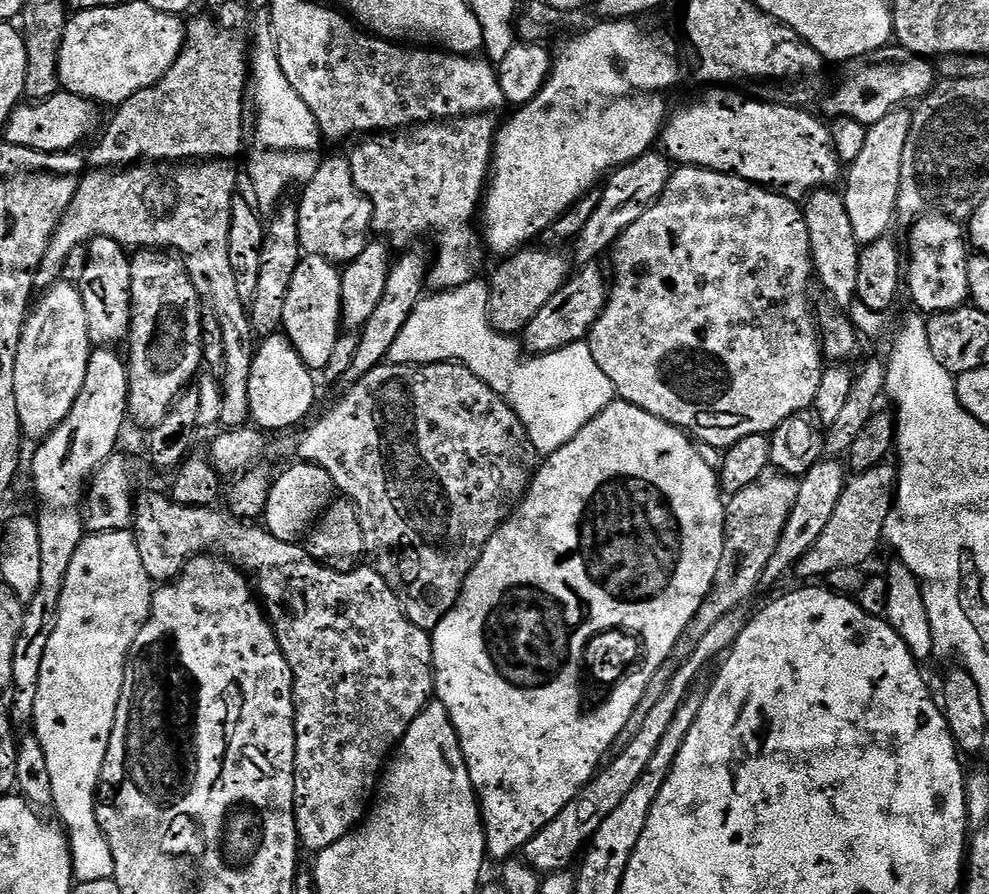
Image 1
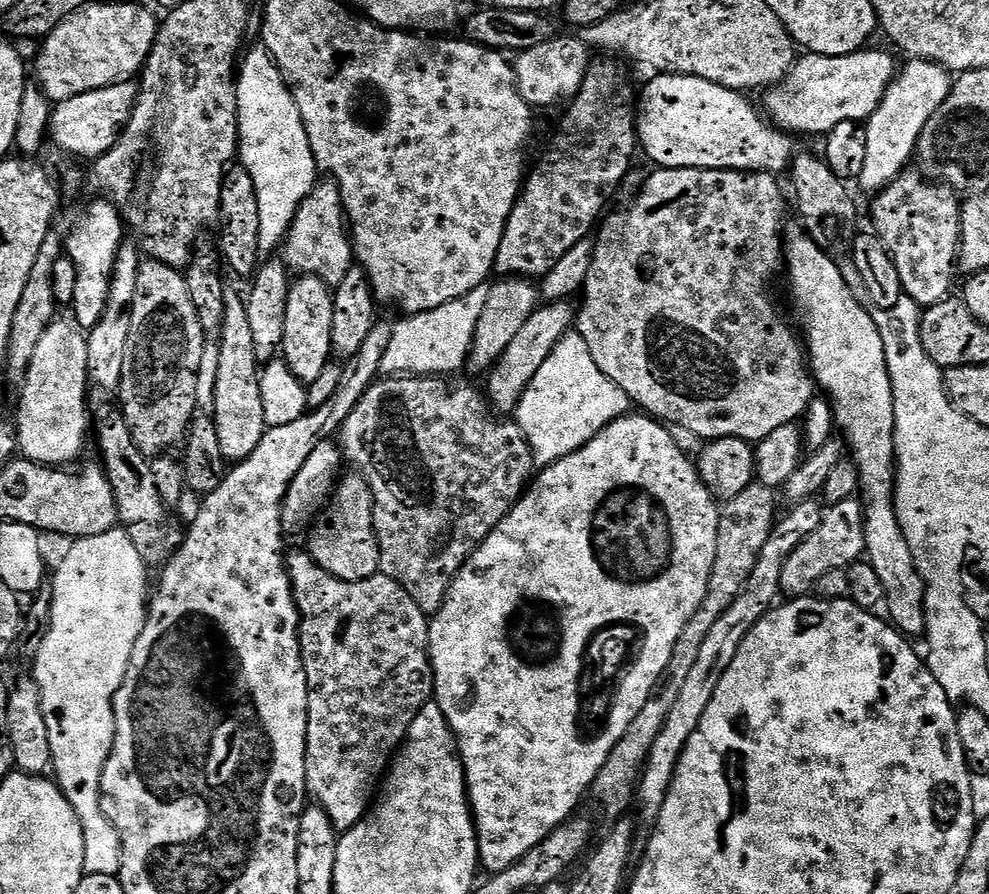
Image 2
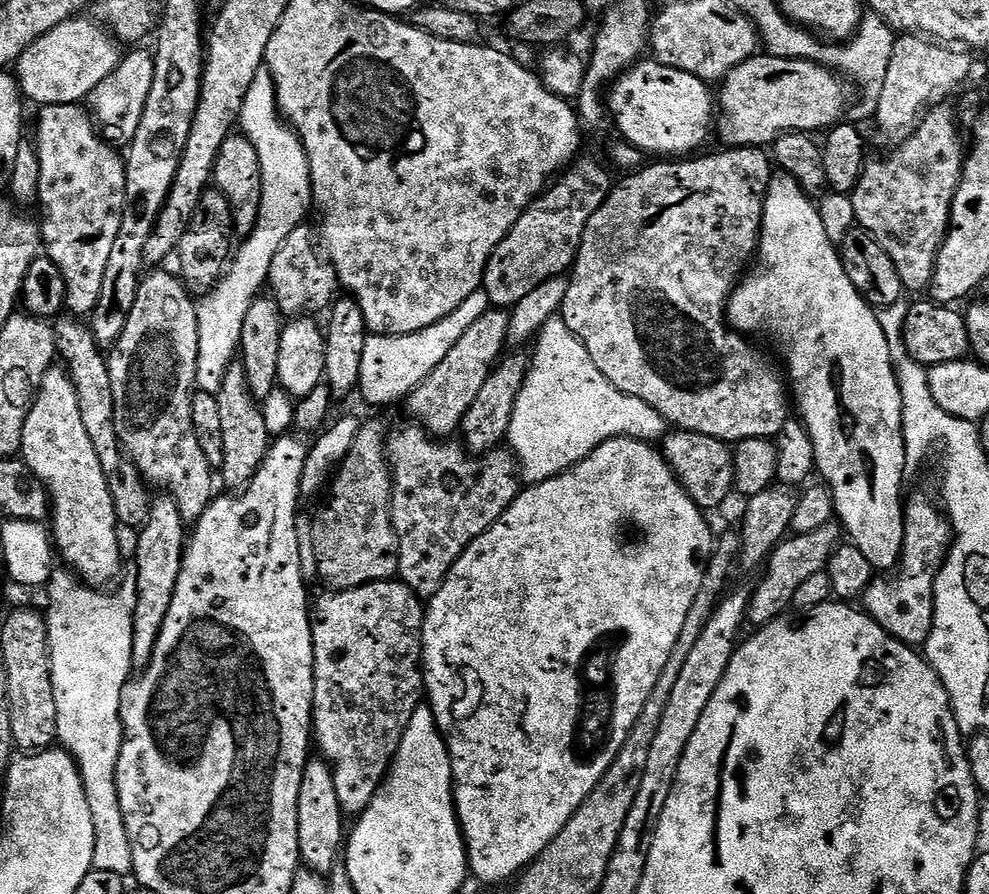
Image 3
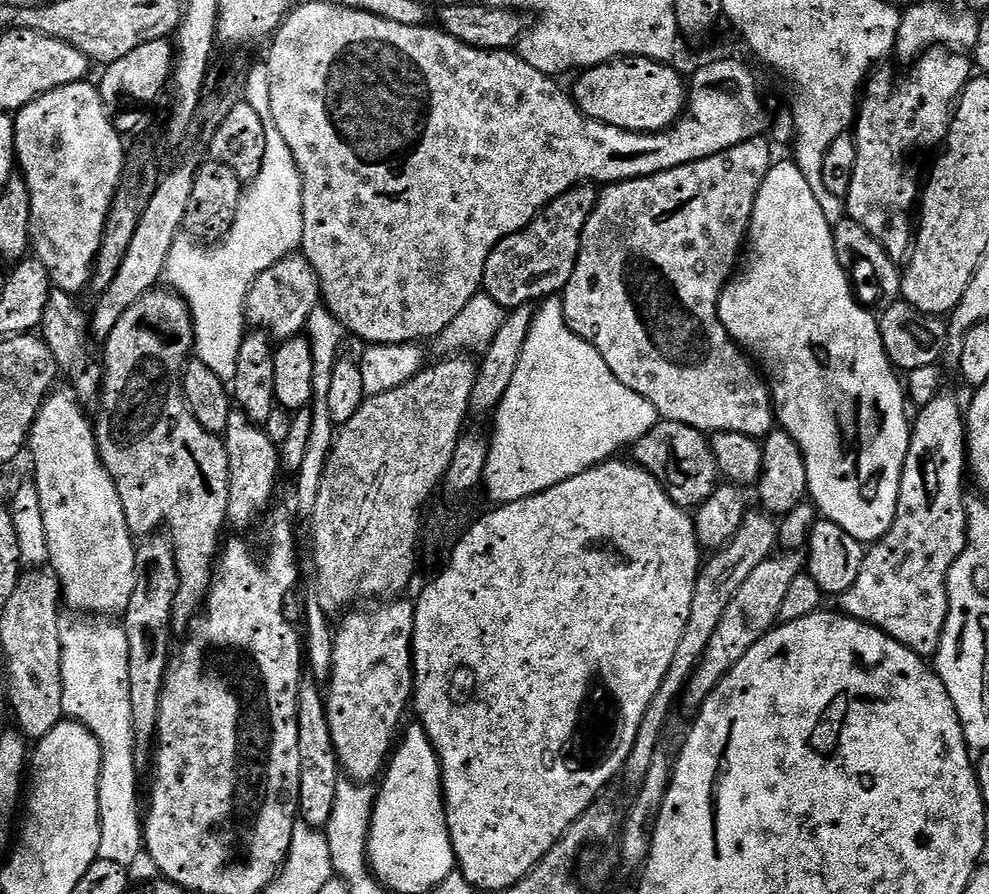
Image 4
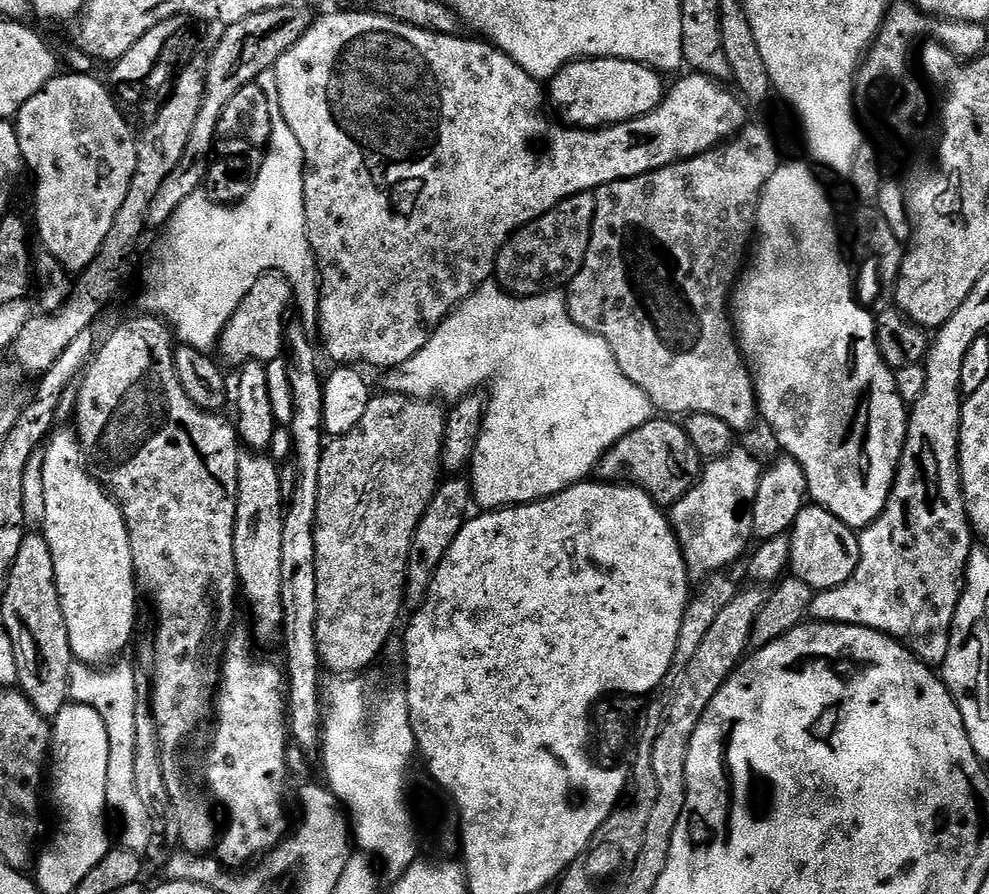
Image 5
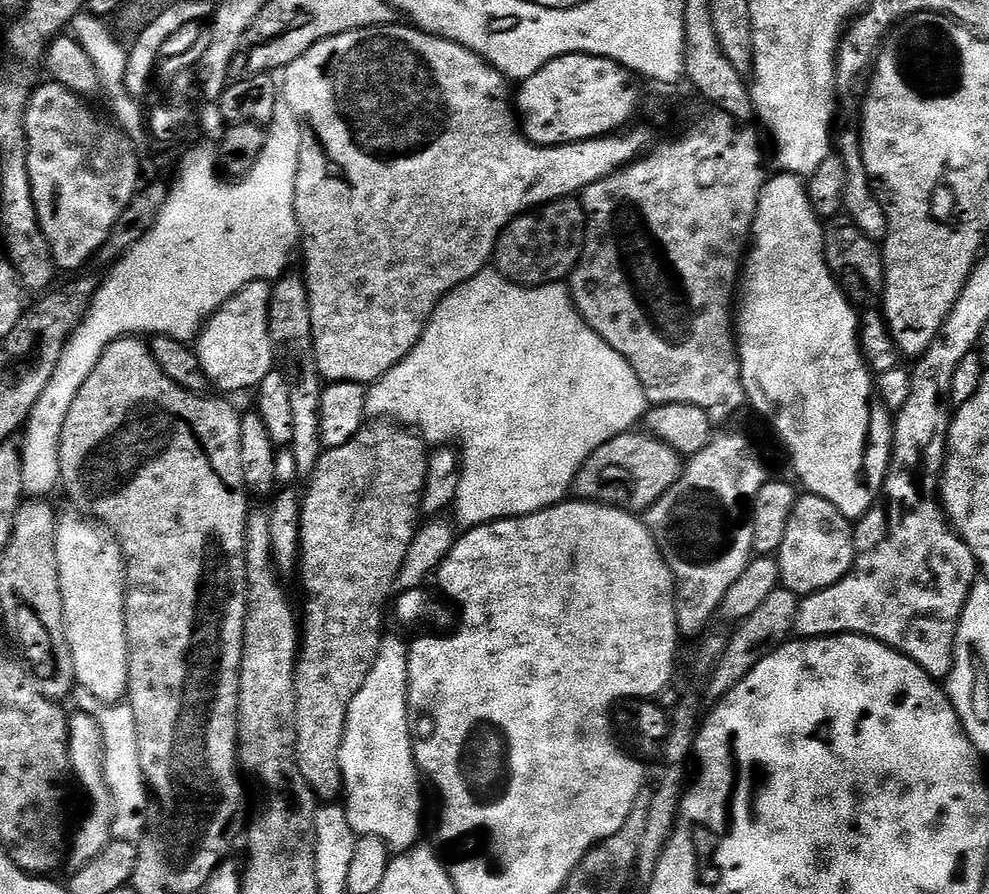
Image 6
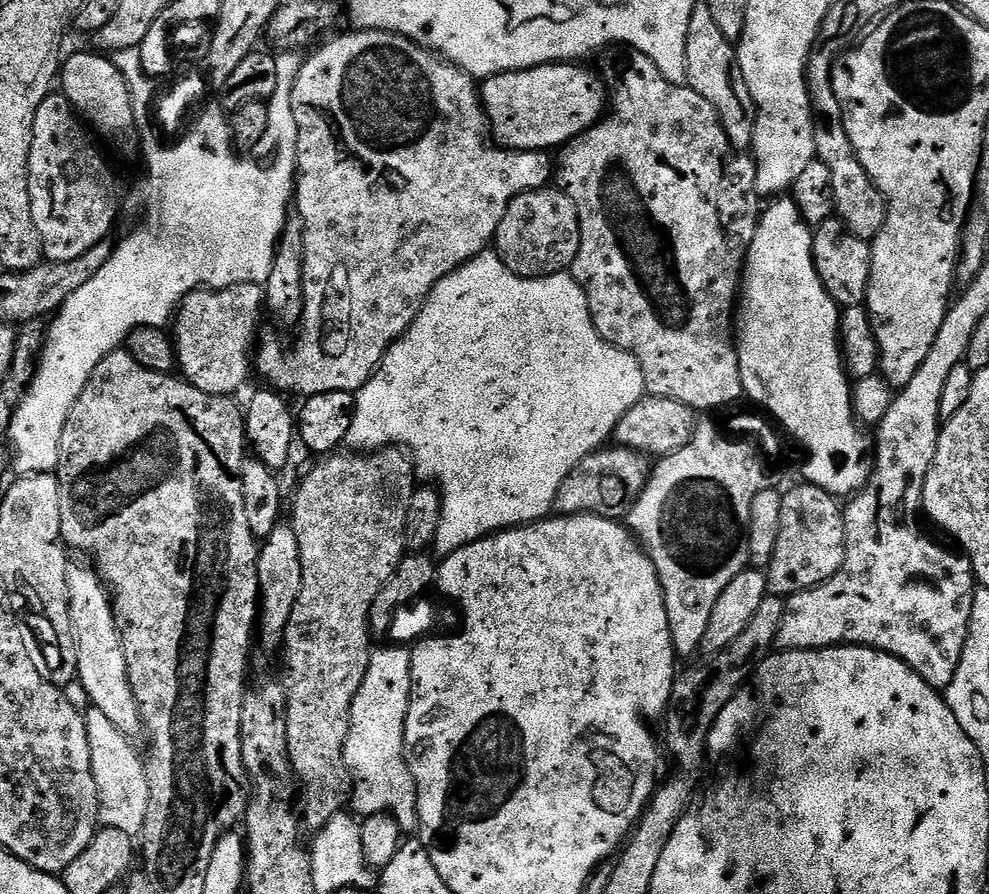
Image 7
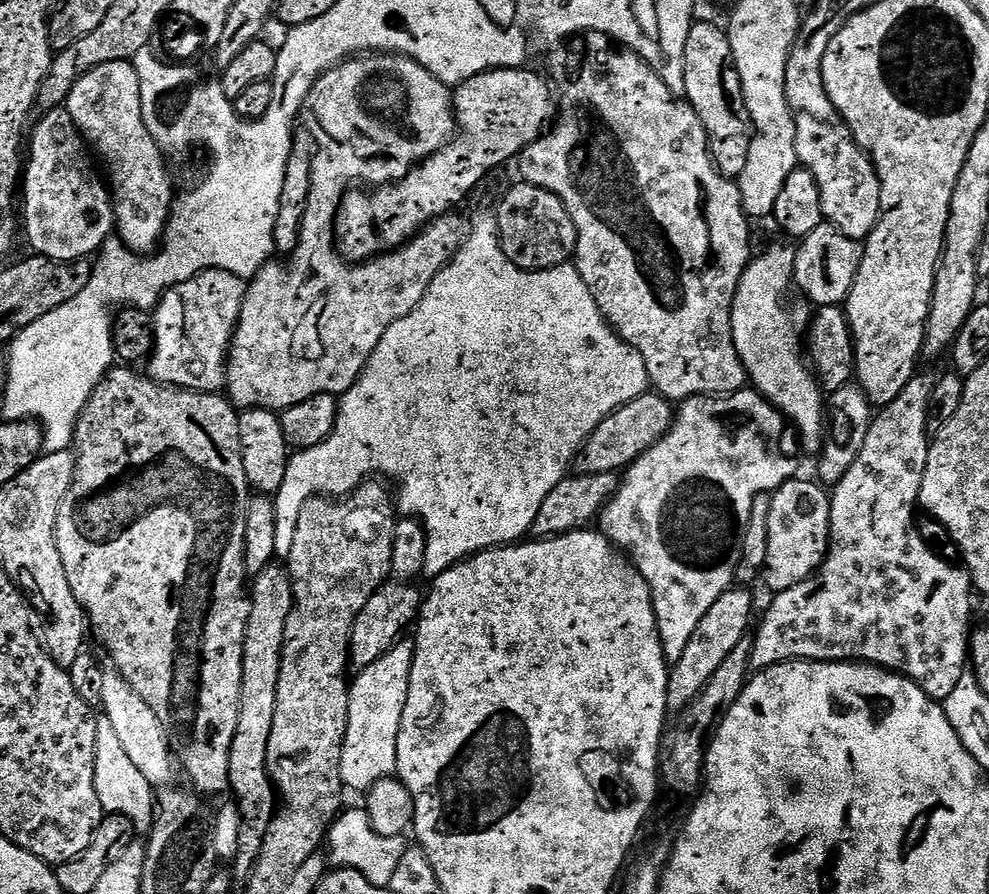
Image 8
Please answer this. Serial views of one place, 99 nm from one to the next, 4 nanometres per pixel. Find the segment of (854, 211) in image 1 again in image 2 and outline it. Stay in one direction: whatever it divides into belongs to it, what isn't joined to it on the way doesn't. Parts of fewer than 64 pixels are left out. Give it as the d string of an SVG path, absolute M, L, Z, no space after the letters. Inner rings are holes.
M915 58L907 61L909 64L899 69L892 85L878 110L863 125L866 132L866 162L858 179L868 194L875 194L900 177L901 172L909 167L916 151L916 143L934 110L946 102L954 80L947 68L929 60ZM909 160L909 164L908 164Z

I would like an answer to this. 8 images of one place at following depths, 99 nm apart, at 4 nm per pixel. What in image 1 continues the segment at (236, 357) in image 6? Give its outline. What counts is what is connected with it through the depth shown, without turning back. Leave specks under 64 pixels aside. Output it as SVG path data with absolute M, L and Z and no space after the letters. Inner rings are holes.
M348 156L321 159L314 178L303 185L298 199L298 236L304 256L326 258L337 266L346 266L370 243L373 235L372 204L358 190L352 177Z

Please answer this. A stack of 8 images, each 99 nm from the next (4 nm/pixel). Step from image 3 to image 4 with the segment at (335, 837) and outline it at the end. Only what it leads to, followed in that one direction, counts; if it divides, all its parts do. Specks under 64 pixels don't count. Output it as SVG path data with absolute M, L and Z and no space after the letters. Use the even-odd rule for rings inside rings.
M305 678L300 682L298 754L302 758L302 778L300 779L302 820L312 828L323 829L330 822L331 815L334 814L342 769L340 759L336 757L334 742L330 738L326 696L321 685L312 678Z

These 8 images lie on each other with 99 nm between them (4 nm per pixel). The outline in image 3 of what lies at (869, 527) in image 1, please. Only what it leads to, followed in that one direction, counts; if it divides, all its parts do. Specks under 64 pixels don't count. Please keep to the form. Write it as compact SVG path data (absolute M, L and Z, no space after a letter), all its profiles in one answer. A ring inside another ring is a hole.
M836 522L822 526L822 530L814 530L810 534L801 536L792 534L781 540L766 561L760 585L756 589L754 587L751 589L747 623L752 626L763 626L785 615L792 608L792 599L802 586L802 582L806 582L806 578L811 578L813 574L825 571L828 560L841 543L842 528Z

